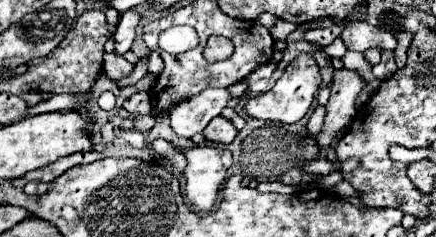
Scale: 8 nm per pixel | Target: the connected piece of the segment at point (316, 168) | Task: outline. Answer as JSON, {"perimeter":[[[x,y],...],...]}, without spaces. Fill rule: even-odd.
{"perimeter":[[[319,158],[304,165],[304,171],[306,171],[307,173],[323,176],[330,174],[333,169],[334,163],[324,158]]]}

